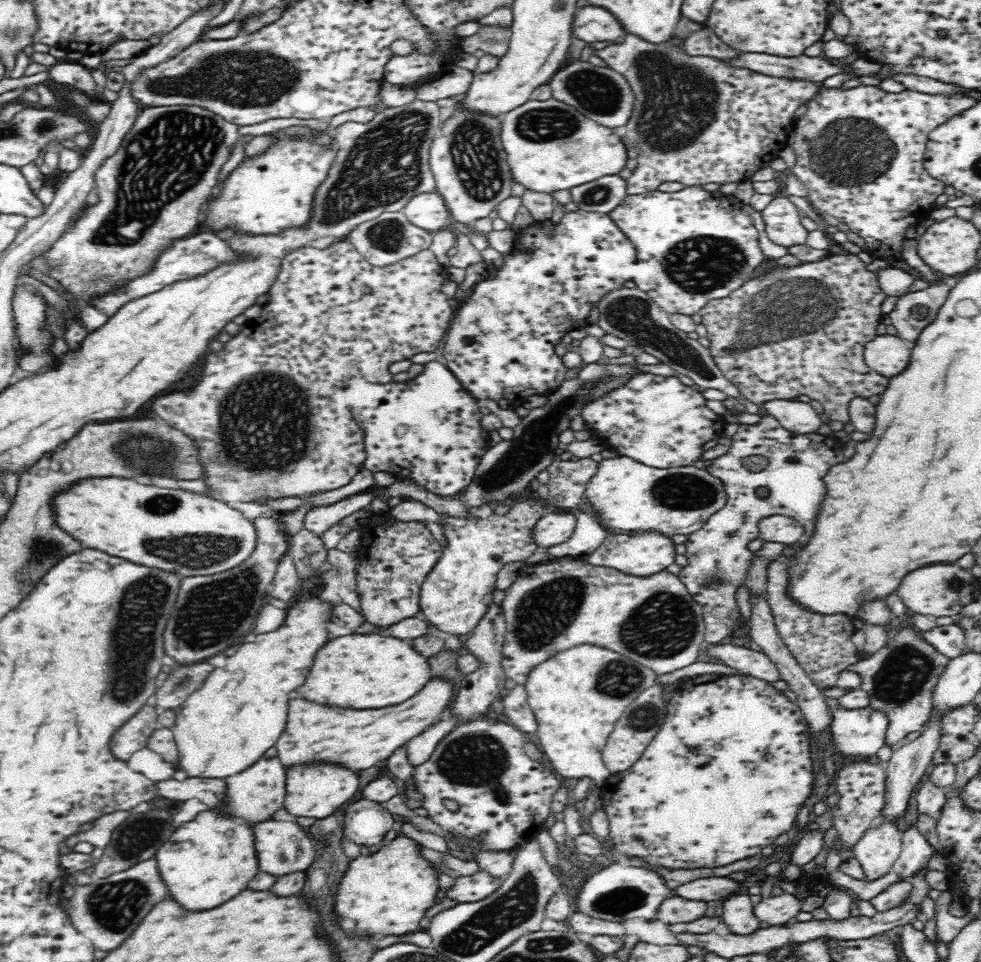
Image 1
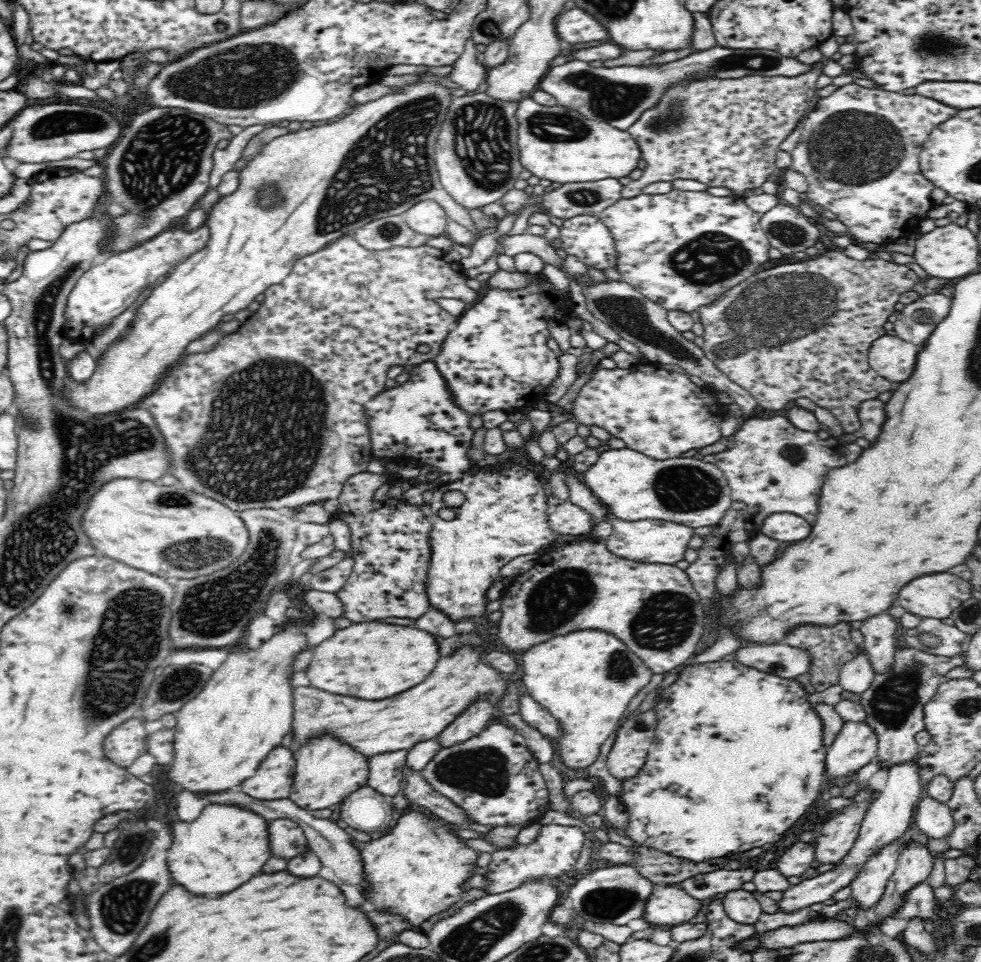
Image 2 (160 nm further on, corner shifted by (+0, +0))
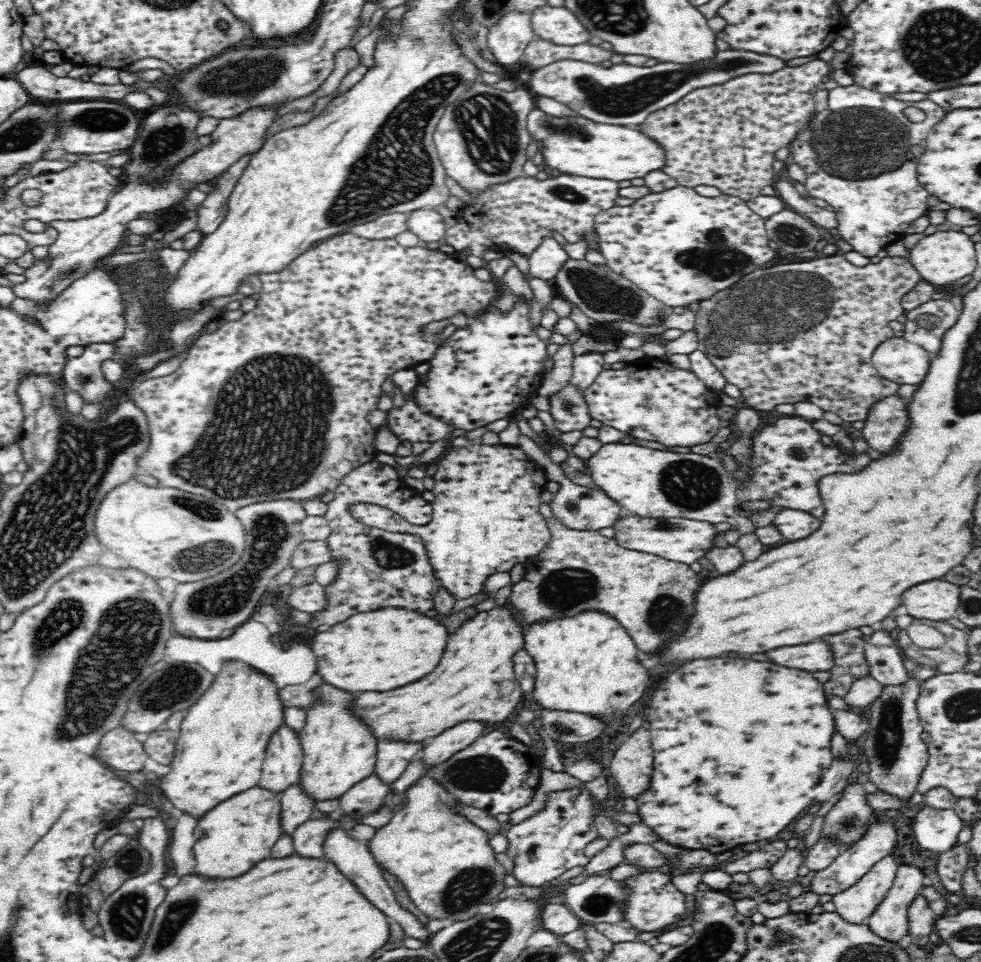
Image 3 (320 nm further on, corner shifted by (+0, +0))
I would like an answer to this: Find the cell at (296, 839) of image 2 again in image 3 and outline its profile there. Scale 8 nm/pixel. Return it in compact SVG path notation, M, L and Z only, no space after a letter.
M299 782L290 784L286 790L279 793L281 802L281 825L286 835L292 836L296 826L309 819L314 812L314 800Z

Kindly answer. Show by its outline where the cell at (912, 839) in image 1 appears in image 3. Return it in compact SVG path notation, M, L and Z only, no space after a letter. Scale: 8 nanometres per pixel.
M900 865L888 894L866 920L867 925L880 936L896 943L909 934L908 908L916 894L928 883L922 869Z

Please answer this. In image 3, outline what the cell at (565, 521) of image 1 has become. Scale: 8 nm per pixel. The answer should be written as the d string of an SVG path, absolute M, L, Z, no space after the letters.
M554 461L546 464L546 472L549 481L559 484L559 490L553 493L553 499L549 503L553 516L560 520L564 526L581 531L599 531L601 528L614 528L617 522L624 516L624 510L612 500L599 486L580 486L574 484Z

